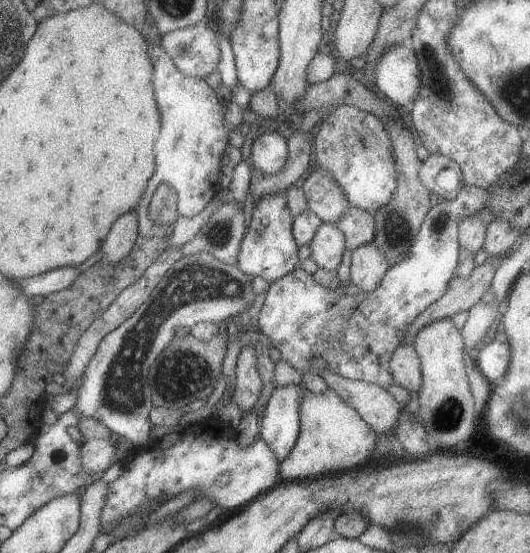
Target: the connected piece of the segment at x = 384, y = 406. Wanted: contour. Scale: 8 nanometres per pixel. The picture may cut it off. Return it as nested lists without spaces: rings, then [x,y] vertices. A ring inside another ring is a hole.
[[[319,372],[324,381],[349,406],[352,406],[378,434],[386,434],[395,427],[402,407],[387,388],[362,380],[351,380],[341,375]]]

